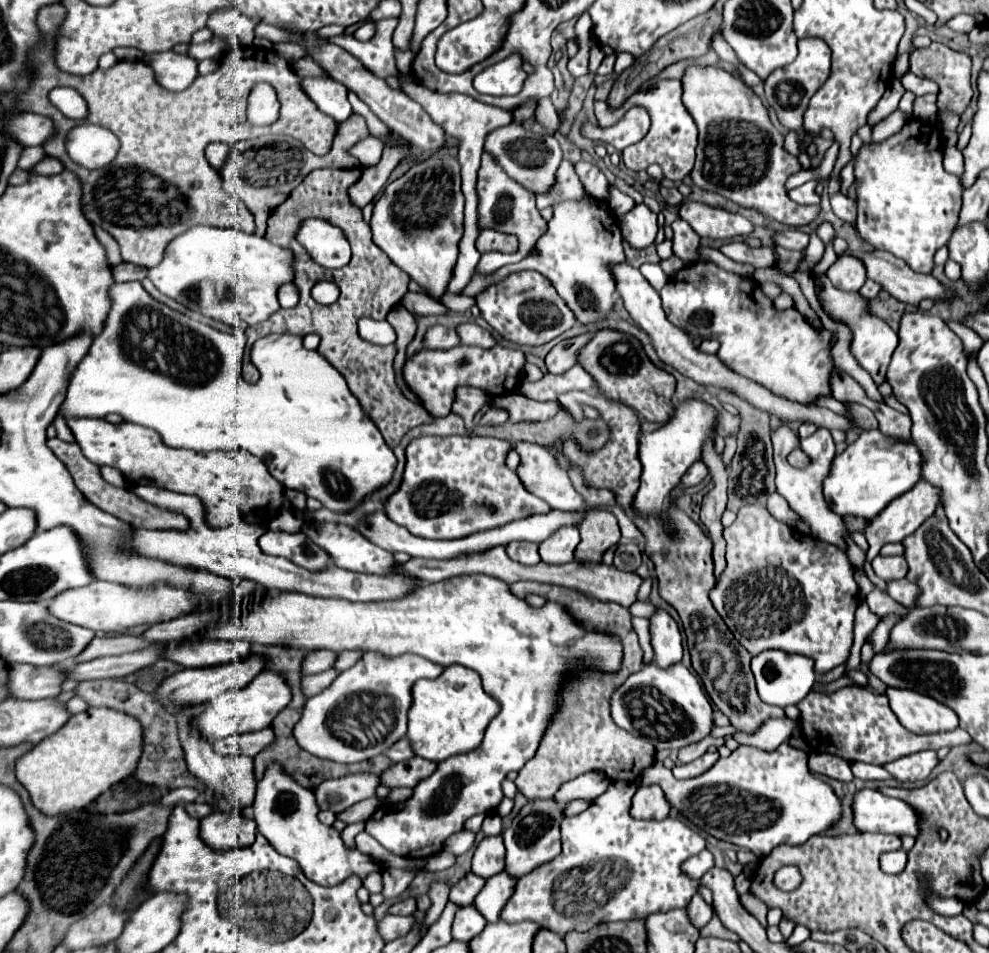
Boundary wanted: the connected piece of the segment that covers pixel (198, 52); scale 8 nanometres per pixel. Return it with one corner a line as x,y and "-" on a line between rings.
212,37
210,41
206,41
206,43
200,43
200,45
190,45
190,51
188,51
188,55
190,57
194,57
196,61
202,61
202,59
208,59
208,57
214,57
214,59
218,59
218,57
222,57
226,53
226,41
222,41
220,37

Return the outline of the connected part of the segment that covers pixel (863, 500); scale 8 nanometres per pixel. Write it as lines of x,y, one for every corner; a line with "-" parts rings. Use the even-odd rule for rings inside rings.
878,429
864,431
854,443
832,459
830,473
822,483
824,499
840,517
852,515
870,521
892,499
906,493
920,481
920,469
922,459
914,443
896,443
890,437
884,437

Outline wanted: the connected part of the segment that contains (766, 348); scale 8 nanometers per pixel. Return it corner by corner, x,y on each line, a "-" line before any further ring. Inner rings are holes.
698,261
694,265
682,267
674,277
668,279
660,291
666,317
680,329
684,329
692,339
716,339
720,341
718,357
736,373
750,377
770,391
790,397
792,401
814,403
820,397
832,397
832,331
812,327
798,309
776,309
774,301
762,291
762,287
752,279
732,271
720,269
712,261

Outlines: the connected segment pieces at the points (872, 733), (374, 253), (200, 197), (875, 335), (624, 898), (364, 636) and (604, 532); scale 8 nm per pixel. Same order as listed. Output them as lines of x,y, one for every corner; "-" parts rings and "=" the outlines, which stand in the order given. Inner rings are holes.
842,687
832,695
810,693
798,703
800,709
800,725
802,735
810,741
812,749
834,753
846,761
864,761
882,765
886,761
894,761
904,755
912,755
918,751
940,749
940,747
958,747
972,743
972,737
964,729
954,729
948,733
934,735
914,735
904,729
888,705
888,697
874,693
866,687
=
318,169
306,175
306,179
294,189
284,203
280,203
270,219
268,219
268,231
266,239
274,245
288,247
294,253
294,283
300,289
300,301
292,309
278,309
270,319
266,319
260,325
248,327
246,333
246,355
244,355
244,367
242,375
246,381
254,383
258,381
258,369
250,361
250,347
256,339
268,335
268,333
292,333
292,335
308,335
318,333
322,337
320,341
320,355
326,357
346,379
352,395
358,399
362,411
374,421
374,425
380,429
386,445
394,449
406,431
410,431
416,425
430,423
432,417
426,413
424,407
408,401
400,389
394,383
394,351
382,351
382,347
372,345
358,337
356,323
360,317
370,319
384,319
388,311
400,303
404,293
408,291
410,277
396,267
386,253
382,253
372,243
370,225
362,221
362,211
350,203
346,197
346,189
350,183
358,181
360,169
-
302,217
326,217
330,223
338,225
344,235
348,237
352,245
352,261
342,269
326,269
316,263
310,263
308,253
296,243
294,233
298,229
298,223
-
316,281
334,281
340,287
340,297
332,305
320,305
310,297
310,289
=
50,3
44,5
38,11
38,31
40,31
40,41
34,45
34,51
30,51
30,61
28,61
28,69
30,69
30,85
26,89
26,93
22,93
18,97
18,109
24,111
32,111
32,113
40,113
48,119
52,119
54,123
54,135
42,145
48,157
56,157
58,161
62,161
64,169
72,171
80,183
82,183
82,211
86,215
86,219
92,225
102,227
104,231
108,231
120,245
122,251
122,259
128,263
134,263
138,267
156,267
162,257
164,257
164,249
166,245
178,235
184,233
186,229
194,227
194,225
210,225
210,227
236,227
242,229
246,233
254,233
256,225
254,225
254,217
252,213
244,207
244,205
236,205
234,209
226,207
226,199
228,195
222,189
222,177
220,172
212,169
207,160
204,159
204,149
208,143
228,143
228,145
236,145
236,141
242,139
254,139
260,135
288,135
298,139
308,151
312,151
314,155
326,155
332,147
332,137
336,133
336,121
328,115
324,115
300,89
298,85
298,77
292,71
290,63
286,63
284,59
278,57
278,61
274,61
274,55
270,51
260,51
260,49
246,49
246,55
242,49
232,49
220,63
218,71
208,73
208,75
198,75
196,81
180,93
172,93
166,91
164,87
160,87
154,79
154,71
148,63
144,61
118,61
114,67
110,67
108,71
96,69
90,75
84,77
76,77
76,75
68,75
62,73
56,65
54,65
54,57
52,57
52,49
54,49
54,37
56,31
62,23
66,15
64,5
60,3
-
254,81
268,81
272,85
276,85
276,93
278,99
282,103
280,109
280,119
268,127
254,127
246,121
244,115
244,107
246,107
246,93
250,89
250,85
-
52,87
74,87
88,103
88,115
82,119
82,123
94,123
94,125
102,125
106,129
110,129
118,139
120,139
120,149
116,159
98,171
88,171
82,169
80,165
72,163
72,159
68,157
66,149
64,149
64,137
66,133
78,125
78,121
64,117
50,101
48,101
48,91
=
826,273
818,275
816,277
820,289
816,291
816,297
824,309
824,313
828,313
832,319
836,321
842,321
844,325
848,325
854,333
854,339
852,339
852,353
856,355
858,363
872,375
872,379
876,381
876,385
884,383
886,381
886,369
890,365
890,359
892,359
892,353
894,349
898,347
898,333
880,317
874,317
868,307
870,307
870,299
862,297
858,291
842,291
842,289
836,289
834,285
830,285
=
616,781
610,783
606,793
596,797
592,805
580,815
568,817
560,823
564,849
548,863
538,865
530,873
522,875
516,883
514,895
508,899
502,919
508,923
534,921
556,935
566,935
576,929
576,921
588,921
590,927
608,921
638,919
656,911
668,911
676,907
686,907
700,881
692,881
682,875
680,865
692,855
698,855
706,848
705,836
695,825
682,817
666,817
664,821
636,821
630,817
630,799
638,789
636,783
=
460,575
460,577
452,577
452,579
446,579
438,581
438,583
427,584
414,590
411,594
404,595
400,599
390,599
390,601
346,601
346,599
338,599
338,597
310,597
310,595
304,595
304,593
296,593
296,591
268,591
268,589
256,589
252,595
258,595
254,599
250,599
246,605
244,605
244,613
240,613
234,621
218,621
214,625
210,625
208,629
204,629
202,635
198,635
198,639
216,639
216,641
246,641
246,643
258,643
258,645
272,645
272,647
282,647
282,649
300,649
304,653
310,653
310,651
318,651
318,649
328,649
328,651
334,651
334,653
342,653
342,651
374,651
374,653
380,653
384,657
396,657
396,655
404,655
404,653
414,653
414,655
420,655
424,659
430,659
442,667
448,667
448,665
464,665
468,669
474,669
480,677
488,677
488,683
484,683
484,691
498,701
500,705
500,711
498,715
494,717
494,721
488,723
486,727
486,733
484,733
484,739
480,743
478,749
466,753
466,755
458,755
458,757
448,757
446,761
440,761
436,771
426,777
424,781
420,781
416,787
414,787
414,793
410,799
402,801
402,803
384,803
378,807
378,811
374,813
374,817
370,817
370,821
366,821
366,833
372,835
382,847
386,847
388,851
392,851
394,855
400,855
400,857
408,857
408,859
426,859
438,851
442,851
442,845
444,841
460,831
464,827
464,821
476,813
492,813
498,803
502,801
502,789
500,789
500,783
504,781
504,777
508,775
508,771
518,771
522,769
522,765
534,757
536,749
538,749
538,737
542,737
542,729
546,729
546,721
550,717
550,713
554,711
554,699
556,699
556,689
560,685
560,681
564,679
564,673
566,671
572,671
572,669
578,669
578,667
596,667
596,669
602,669
602,671
618,671
618,663
622,659
622,645
616,637
610,637
610,635
602,635
602,633
588,633
584,631
582,627
578,627
572,617
556,603
546,603
544,607
540,609
534,609
530,607
526,601
514,597
508,589
508,583
504,583
502,579
496,579
496,577
488,577
488,575
=
588,511
578,529
582,539
574,551
574,557
582,563
602,563
604,551
620,541
616,517
608,511

